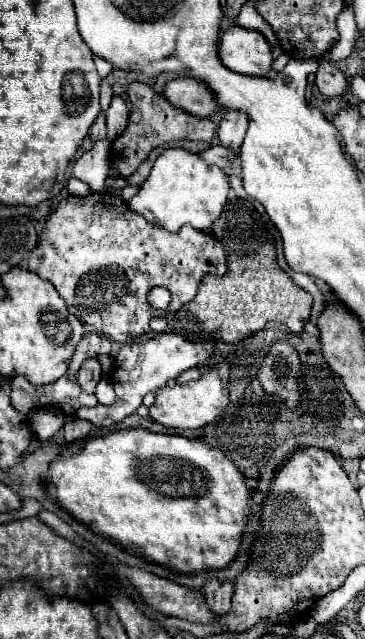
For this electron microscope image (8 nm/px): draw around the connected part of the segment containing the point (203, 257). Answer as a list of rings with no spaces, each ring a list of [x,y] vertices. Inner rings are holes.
[[[101,192],[83,198],[67,196],[59,202],[57,210],[45,220],[39,246],[31,250],[29,270],[43,280],[49,280],[65,300],[69,312],[83,324],[103,330],[101,334],[109,340],[125,344],[147,334],[151,318],[169,316],[183,304],[191,302],[205,274],[223,276],[227,272],[227,260],[223,246],[209,234],[199,232],[189,224],[185,224],[179,232],[167,232],[163,226],[151,224],[141,214],[131,212],[123,198],[111,192]],[[155,286],[163,286],[171,292],[171,304],[167,310],[155,310],[149,306],[147,294]]]

